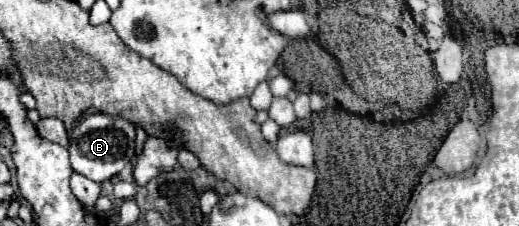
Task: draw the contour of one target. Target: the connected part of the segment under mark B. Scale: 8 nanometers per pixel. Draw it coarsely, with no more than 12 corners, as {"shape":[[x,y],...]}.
{"shape":[[91,114],[69,132],[71,168],[93,182],[135,156],[135,124]]}

